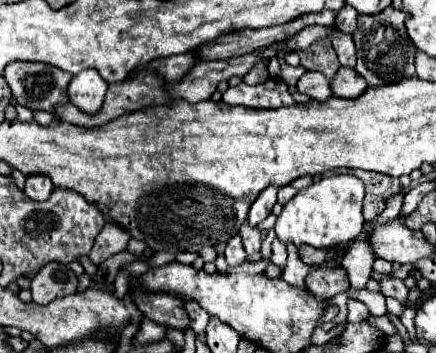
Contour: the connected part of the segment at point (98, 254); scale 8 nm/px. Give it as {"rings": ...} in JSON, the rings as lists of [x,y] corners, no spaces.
{"rings":[[[106,223],[102,227],[102,231],[98,233],[98,237],[96,237],[94,247],[88,253],[88,259],[94,265],[100,265],[108,257],[124,251],[126,245],[128,245],[128,241],[130,241],[130,235],[126,235],[126,231],[122,231],[116,223]]]}

